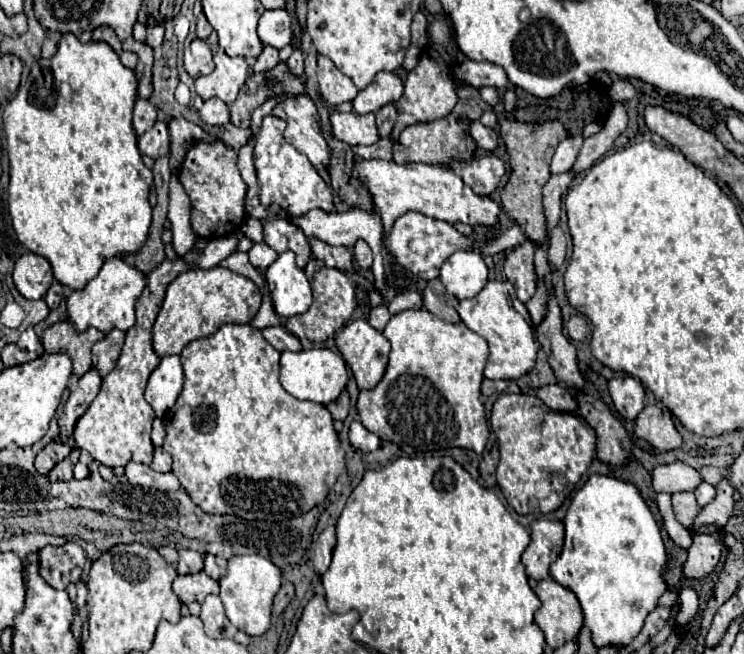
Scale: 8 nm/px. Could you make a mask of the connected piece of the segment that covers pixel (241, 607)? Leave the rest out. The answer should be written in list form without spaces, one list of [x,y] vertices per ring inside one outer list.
[[[260,554],[232,556],[228,560],[228,572],[220,580],[220,598],[228,620],[248,636],[262,636],[272,626],[272,600],[280,590],[280,568]]]

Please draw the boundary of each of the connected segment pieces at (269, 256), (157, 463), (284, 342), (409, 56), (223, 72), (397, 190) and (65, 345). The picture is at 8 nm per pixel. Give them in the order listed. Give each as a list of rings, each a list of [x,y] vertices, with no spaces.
[[[264,242],[254,244],[252,250],[248,252],[248,256],[250,256],[252,266],[254,266],[256,270],[260,270],[260,272],[264,272],[264,270],[278,258],[278,254],[276,254],[268,244],[264,244]]]
[[[156,448],[154,450],[154,462],[150,464],[152,470],[156,472],[170,472],[172,470],[172,458],[164,448]]]
[[[282,324],[280,326],[270,326],[270,328],[264,328],[262,330],[264,338],[278,350],[278,352],[284,352],[284,350],[292,350],[292,352],[298,352],[302,346],[300,346],[300,340],[290,334]]]
[[[410,46],[408,52],[406,52],[406,58],[404,58],[402,68],[404,68],[406,72],[410,72],[410,70],[418,64],[418,58],[420,58],[420,48],[418,48],[418,46]]]
[[[222,50],[214,54],[214,72],[208,76],[196,78],[196,94],[202,100],[220,98],[226,104],[232,104],[244,86],[244,80],[248,76],[248,64],[242,56],[230,58]]]
[[[360,160],[356,162],[354,176],[358,176],[370,190],[376,210],[384,224],[384,238],[388,238],[392,224],[398,216],[406,214],[408,210],[420,210],[426,216],[446,220],[446,222],[464,222],[470,226],[486,226],[494,228],[500,224],[500,206],[490,196],[478,196],[472,192],[470,186],[462,182],[452,170],[432,164],[396,164],[386,160]]]
[[[60,320],[44,330],[42,344],[48,354],[66,352],[74,362],[74,374],[82,376],[92,366],[92,346],[102,340],[104,332],[96,328],[88,328],[84,332],[76,332],[70,320]]]

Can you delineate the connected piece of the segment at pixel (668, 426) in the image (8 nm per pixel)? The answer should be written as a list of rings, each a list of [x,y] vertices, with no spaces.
[[[656,404],[644,406],[644,410],[638,414],[634,434],[658,448],[660,452],[676,450],[682,444],[682,436],[674,428],[670,410]]]

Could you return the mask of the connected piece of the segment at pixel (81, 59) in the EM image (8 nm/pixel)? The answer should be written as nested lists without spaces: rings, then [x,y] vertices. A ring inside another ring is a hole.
[[[64,34],[62,40],[58,42],[56,54],[52,58],[40,58],[32,66],[28,82],[26,82],[26,90],[18,90],[16,96],[6,104],[2,114],[3,134],[6,140],[10,166],[8,205],[14,232],[16,232],[18,240],[30,252],[44,256],[52,264],[54,278],[60,284],[68,286],[72,290],[84,288],[86,282],[92,280],[98,274],[98,270],[102,268],[102,264],[108,258],[122,256],[122,254],[136,254],[142,248],[142,244],[146,242],[146,236],[148,236],[148,228],[150,228],[150,220],[152,220],[152,208],[148,204],[148,190],[154,182],[154,176],[152,170],[148,170],[144,166],[142,156],[140,156],[138,146],[136,146],[136,132],[132,128],[132,108],[134,108],[136,96],[138,96],[138,80],[136,80],[134,70],[126,68],[120,62],[118,54],[106,42],[90,40],[90,42],[82,44],[74,34]],[[60,82],[68,82],[68,86],[72,88],[72,94],[70,94],[68,100],[60,94]]]

